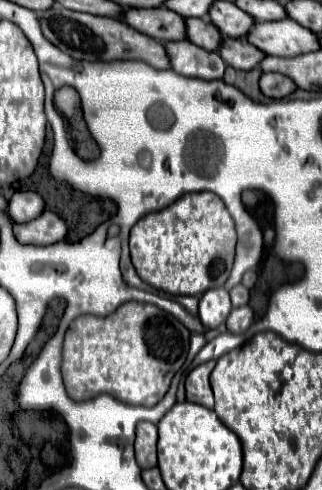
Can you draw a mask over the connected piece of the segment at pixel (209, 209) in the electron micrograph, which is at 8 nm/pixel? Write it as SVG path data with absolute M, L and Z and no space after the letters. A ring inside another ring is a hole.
M186 193L162 211L144 215L130 231L132 265L142 281L170 295L202 295L226 283L236 247L234 221L216 193Z

